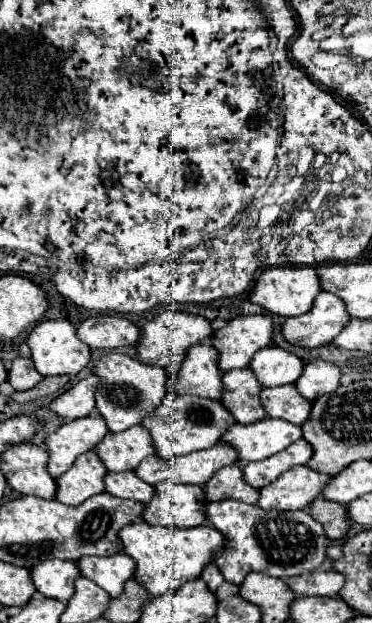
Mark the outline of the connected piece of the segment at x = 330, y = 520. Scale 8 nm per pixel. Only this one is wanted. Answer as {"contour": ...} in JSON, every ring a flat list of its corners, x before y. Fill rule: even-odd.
{"contour":[[322,497,314,499,310,505,310,515,322,523,326,537,330,539,342,539,350,527,350,521,346,521,346,507,338,505,336,501,326,501]]}

